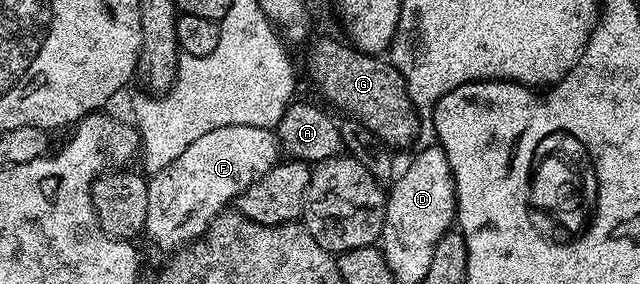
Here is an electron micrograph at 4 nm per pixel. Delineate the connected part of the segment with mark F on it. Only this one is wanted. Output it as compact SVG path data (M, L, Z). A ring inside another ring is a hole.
M225 125L197 137L169 165L147 179L149 213L146 238L163 239L170 249L179 249L207 231L207 226L238 200L239 194L259 176L280 162L279 136L272 128L253 125Z

